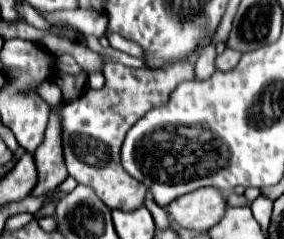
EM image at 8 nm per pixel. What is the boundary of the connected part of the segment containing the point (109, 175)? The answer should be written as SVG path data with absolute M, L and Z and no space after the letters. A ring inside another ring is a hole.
M118 62L104 66L104 88L88 90L84 96L68 100L58 112L68 174L78 184L90 186L96 196L112 210L140 208L144 202L146 186L122 168L120 146L124 142L126 132L136 124L136 120L140 120L156 104L164 104L164 100L168 100L168 92L172 92L176 84L192 80L192 74L194 68L188 68L188 64L174 64L158 70L136 70Z

